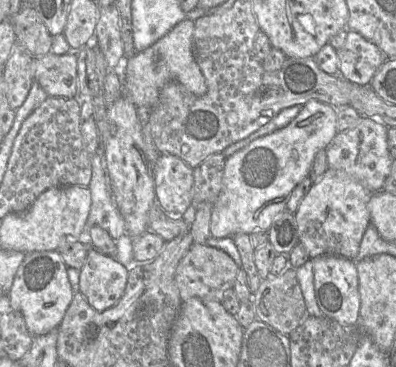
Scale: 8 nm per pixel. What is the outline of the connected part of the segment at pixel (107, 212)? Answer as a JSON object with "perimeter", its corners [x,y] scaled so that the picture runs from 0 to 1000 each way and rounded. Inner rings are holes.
{"perimeter":[[[255,411],[232,422],[232,482],[222,507],[230,526],[230,567],[220,621],[250,616],[295,654],[318,635],[313,594],[301,578],[283,526],[270,515],[265,474],[255,452]]]}

